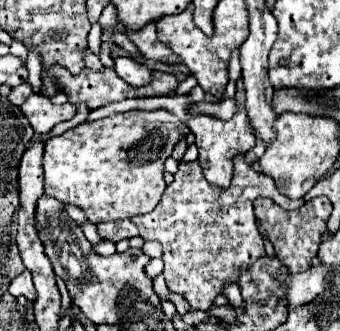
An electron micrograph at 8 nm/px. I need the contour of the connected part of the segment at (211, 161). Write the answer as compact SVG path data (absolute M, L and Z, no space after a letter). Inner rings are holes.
M242 78L236 80L236 114L234 118L230 120L220 120L216 116L208 116L208 114L192 114L190 108L192 108L192 98L190 94L182 94L182 96L172 96L172 98L142 98L142 100L122 100L118 102L112 102L106 106L100 107L95 110L91 110L88 114L88 120L99 120L112 115L112 112L127 112L130 110L156 110L156 108L162 108L162 110L168 110L172 112L176 118L180 118L190 130L192 134L196 136L196 146L200 150L200 162L204 166L204 176L208 178L208 182L212 184L220 184L220 188L226 188L230 184L230 178L232 178L232 158L240 152L248 152L252 146L254 146L254 134L252 134L252 128L248 124L248 114L246 114L246 108L244 108L244 84L242 84Z

